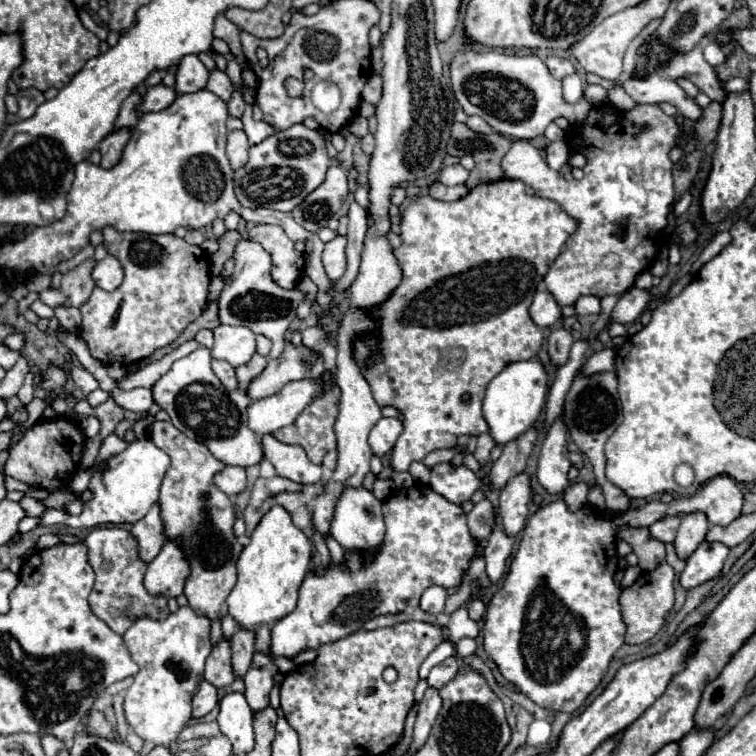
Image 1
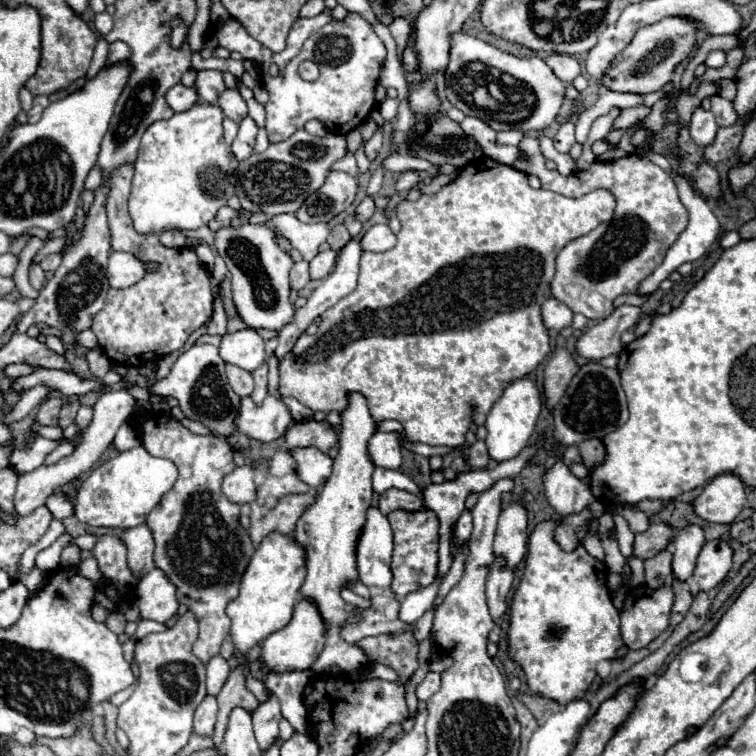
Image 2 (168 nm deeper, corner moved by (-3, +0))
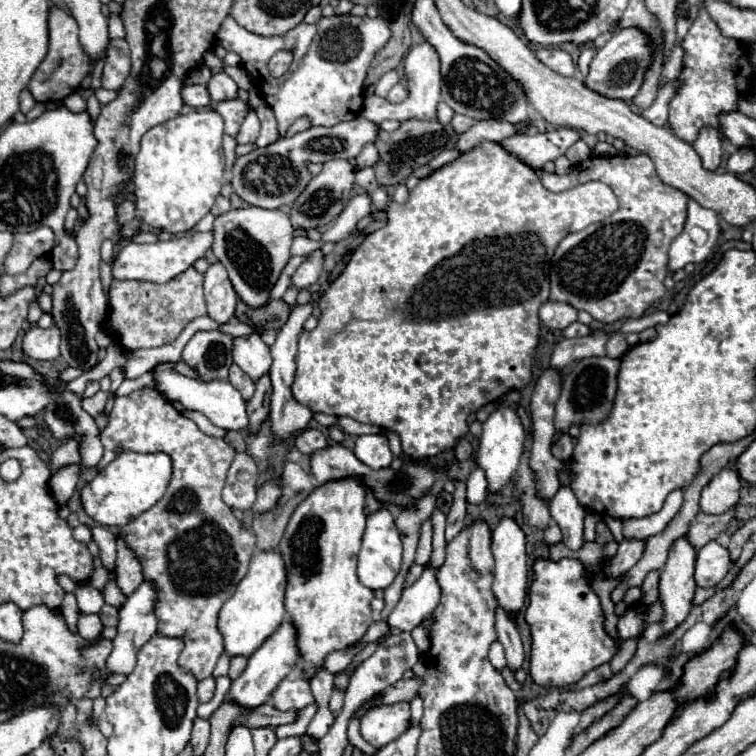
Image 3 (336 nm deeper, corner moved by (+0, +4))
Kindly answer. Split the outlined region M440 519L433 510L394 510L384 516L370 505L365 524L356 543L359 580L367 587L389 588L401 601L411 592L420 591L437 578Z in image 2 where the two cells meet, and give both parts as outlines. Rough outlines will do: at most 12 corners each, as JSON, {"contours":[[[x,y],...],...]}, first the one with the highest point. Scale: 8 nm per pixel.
{"contours":[[[370,505],[356,543],[359,580],[389,588],[393,530]],[[394,510],[392,583],[401,601],[437,578],[440,519]]]}

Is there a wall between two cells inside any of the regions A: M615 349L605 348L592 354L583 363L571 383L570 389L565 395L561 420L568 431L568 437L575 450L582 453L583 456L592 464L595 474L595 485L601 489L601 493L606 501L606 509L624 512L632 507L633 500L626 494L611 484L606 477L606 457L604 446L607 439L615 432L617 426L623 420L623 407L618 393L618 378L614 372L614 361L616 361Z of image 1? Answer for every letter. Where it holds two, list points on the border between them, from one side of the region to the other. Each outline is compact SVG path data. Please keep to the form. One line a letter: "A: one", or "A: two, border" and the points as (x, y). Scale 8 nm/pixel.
A: two, border (613, 371), (596, 373), (580, 372)

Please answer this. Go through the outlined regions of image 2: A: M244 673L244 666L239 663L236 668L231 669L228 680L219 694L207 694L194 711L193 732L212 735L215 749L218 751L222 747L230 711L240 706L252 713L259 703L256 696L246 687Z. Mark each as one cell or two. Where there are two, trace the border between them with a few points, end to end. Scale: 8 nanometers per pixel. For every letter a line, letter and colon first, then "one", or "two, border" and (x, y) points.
A: two, border (216, 696), (218, 709), (212, 735)

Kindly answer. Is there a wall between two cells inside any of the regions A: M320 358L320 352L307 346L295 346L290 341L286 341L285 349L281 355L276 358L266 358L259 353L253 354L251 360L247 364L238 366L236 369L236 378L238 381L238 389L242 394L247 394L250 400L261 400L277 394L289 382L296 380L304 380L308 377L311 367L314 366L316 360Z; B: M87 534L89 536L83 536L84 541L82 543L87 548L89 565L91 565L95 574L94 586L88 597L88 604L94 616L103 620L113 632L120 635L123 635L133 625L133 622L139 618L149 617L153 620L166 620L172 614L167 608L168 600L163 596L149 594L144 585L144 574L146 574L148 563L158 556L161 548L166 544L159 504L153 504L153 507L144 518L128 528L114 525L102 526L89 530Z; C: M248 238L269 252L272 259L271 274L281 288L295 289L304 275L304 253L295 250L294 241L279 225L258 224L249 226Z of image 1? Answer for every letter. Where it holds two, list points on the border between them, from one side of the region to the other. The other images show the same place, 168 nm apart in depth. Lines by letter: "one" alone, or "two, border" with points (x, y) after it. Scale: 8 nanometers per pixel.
A: two, border (268, 358), (262, 372), (248, 386), (247, 393)
B: two, border (128, 528), (127, 531), (136, 542), (136, 553), (147, 563)
C: one

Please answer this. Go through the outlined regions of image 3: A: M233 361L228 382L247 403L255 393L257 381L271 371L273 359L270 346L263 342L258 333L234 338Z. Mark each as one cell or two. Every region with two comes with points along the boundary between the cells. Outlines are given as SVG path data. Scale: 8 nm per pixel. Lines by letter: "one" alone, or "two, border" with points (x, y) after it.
A: two, border (233, 363), (244, 372), (255, 383)

